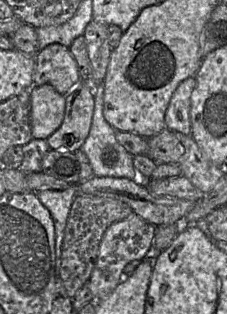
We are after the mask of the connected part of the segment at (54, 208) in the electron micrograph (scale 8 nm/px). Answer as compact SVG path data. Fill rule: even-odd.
M71 184L71 187L62 191L42 190L36 192L36 194L40 202L49 210L54 221L55 262L57 263L57 277L59 277L64 231L72 203L76 196L80 194L78 184Z

